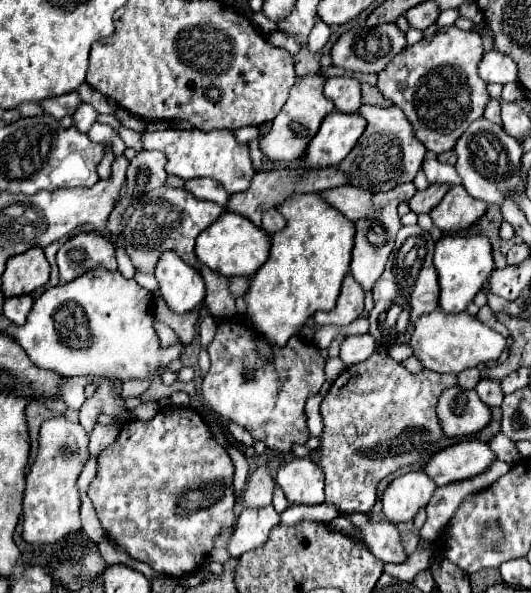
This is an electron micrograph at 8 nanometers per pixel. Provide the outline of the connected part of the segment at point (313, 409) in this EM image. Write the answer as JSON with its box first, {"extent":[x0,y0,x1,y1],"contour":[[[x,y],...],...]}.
{"extent":[305,395,323,437],"contour":[[[313,395],[313,397],[309,397],[309,401],[307,401],[307,407],[305,407],[305,411],[307,411],[307,419],[309,419],[309,425],[311,425],[311,437],[315,435],[321,435],[321,429],[323,429],[323,423],[321,423],[321,413],[319,413],[319,405],[321,405],[321,395]]]}

